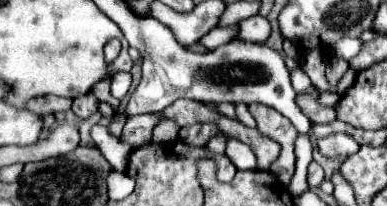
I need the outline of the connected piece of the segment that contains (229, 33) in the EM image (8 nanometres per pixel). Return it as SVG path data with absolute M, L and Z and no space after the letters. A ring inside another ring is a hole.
M233 25L233 27L225 27L225 29L215 27L215 29L211 29L205 37L201 37L199 45L209 47L209 49L217 49L217 47L229 43L229 41L235 37L235 33L237 33L237 27L235 27L235 25Z

